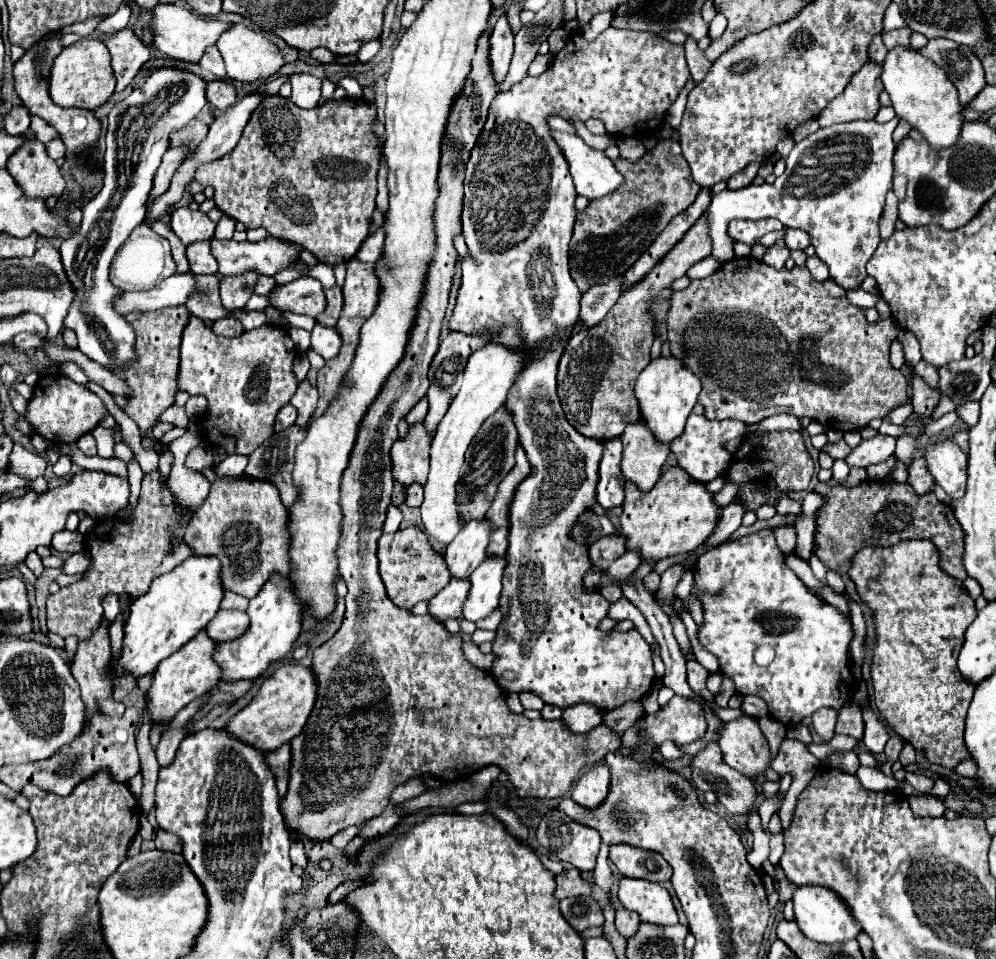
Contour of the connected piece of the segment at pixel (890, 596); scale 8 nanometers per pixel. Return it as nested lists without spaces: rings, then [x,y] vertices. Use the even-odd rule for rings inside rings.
[[[900,541],[900,543],[892,545],[892,547],[864,547],[858,555],[854,555],[854,559],[850,563],[850,569],[848,569],[848,577],[854,581],[860,599],[870,607],[870,611],[874,615],[874,621],[876,621],[876,635],[878,637],[876,637],[872,665],[870,665],[870,677],[872,677],[872,685],[874,685],[874,705],[878,707],[878,711],[884,717],[884,721],[894,729],[894,733],[900,735],[906,743],[914,745],[918,751],[926,753],[926,759],[930,763],[936,763],[936,765],[944,765],[948,769],[954,769],[962,759],[970,757],[968,749],[964,747],[964,719],[966,719],[966,711],[968,711],[968,705],[970,705],[972,695],[974,695],[974,687],[968,685],[962,679],[962,675],[958,673],[958,669],[956,669],[956,657],[958,657],[960,647],[964,643],[964,631],[968,629],[968,625],[976,617],[974,603],[972,601],[966,601],[966,599],[972,599],[972,597],[968,595],[968,591],[962,585],[962,581],[946,575],[940,569],[940,553],[938,553],[938,549],[930,541]]]

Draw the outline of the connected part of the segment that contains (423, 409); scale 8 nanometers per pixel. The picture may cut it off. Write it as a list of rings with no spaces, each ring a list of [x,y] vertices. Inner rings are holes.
[[[422,397],[412,409],[410,409],[410,413],[408,413],[408,423],[410,425],[414,425],[414,423],[418,423],[418,421],[422,421],[424,417],[426,417],[426,413],[428,413],[428,399],[426,397]]]

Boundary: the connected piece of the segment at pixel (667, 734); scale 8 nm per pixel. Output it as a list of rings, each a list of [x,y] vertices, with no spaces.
[[[674,695],[674,697],[670,699],[670,703],[664,705],[658,713],[646,715],[640,723],[636,723],[636,727],[632,727],[632,729],[628,729],[628,731],[624,733],[622,747],[624,747],[625,752],[622,753],[632,753],[634,745],[636,745],[638,741],[644,741],[646,737],[652,739],[656,745],[660,745],[664,739],[670,739],[670,741],[680,743],[680,745],[692,743],[692,741],[696,741],[696,739],[702,739],[704,733],[706,733],[706,729],[708,729],[708,725],[704,723],[704,709],[700,707],[700,703],[696,703],[696,699],[684,699],[684,697],[680,697],[680,695]]]

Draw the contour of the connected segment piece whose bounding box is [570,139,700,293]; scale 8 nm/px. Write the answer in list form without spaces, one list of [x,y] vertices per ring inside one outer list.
[[[660,139],[658,145],[652,151],[646,151],[642,159],[628,161],[620,157],[614,165],[624,177],[624,183],[612,195],[592,199],[576,217],[570,241],[570,275],[582,293],[596,283],[608,283],[612,275],[628,271],[652,245],[656,235],[660,235],[660,231],[664,231],[676,215],[684,213],[692,205],[700,191],[676,139]]]

